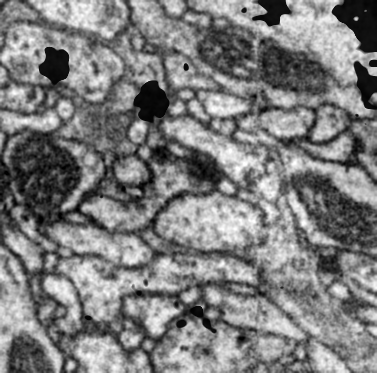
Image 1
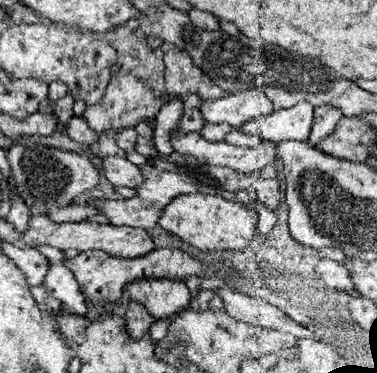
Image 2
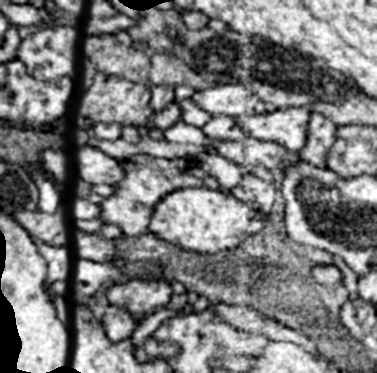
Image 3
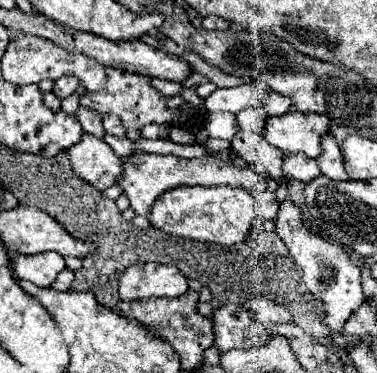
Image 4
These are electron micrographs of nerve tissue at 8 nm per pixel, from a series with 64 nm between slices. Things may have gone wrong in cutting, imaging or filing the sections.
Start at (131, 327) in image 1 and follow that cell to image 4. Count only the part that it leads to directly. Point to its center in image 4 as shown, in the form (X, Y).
(176, 320)

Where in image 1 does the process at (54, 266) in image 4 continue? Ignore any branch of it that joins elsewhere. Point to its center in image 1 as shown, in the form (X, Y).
(34, 258)

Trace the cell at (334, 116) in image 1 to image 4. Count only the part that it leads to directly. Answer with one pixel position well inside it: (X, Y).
(331, 163)

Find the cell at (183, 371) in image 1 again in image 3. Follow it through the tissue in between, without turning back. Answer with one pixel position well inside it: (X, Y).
(202, 340)

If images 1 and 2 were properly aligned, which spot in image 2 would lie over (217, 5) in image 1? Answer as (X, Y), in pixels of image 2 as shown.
(221, 8)

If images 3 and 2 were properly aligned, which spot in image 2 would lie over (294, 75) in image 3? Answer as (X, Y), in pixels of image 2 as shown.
(301, 75)

